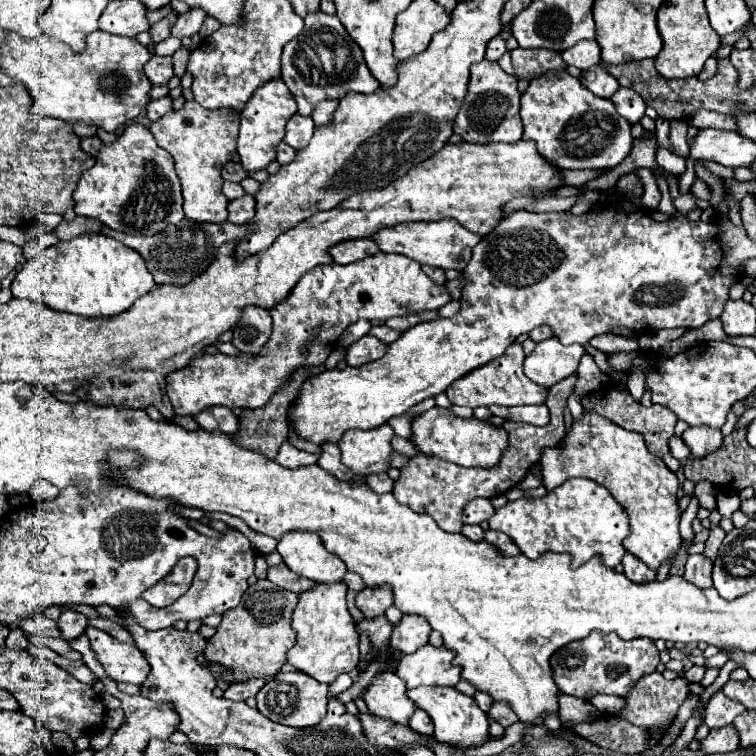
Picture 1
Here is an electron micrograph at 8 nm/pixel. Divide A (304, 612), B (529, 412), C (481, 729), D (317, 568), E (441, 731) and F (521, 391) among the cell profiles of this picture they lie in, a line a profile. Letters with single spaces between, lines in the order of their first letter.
A
B
C E
D
F

